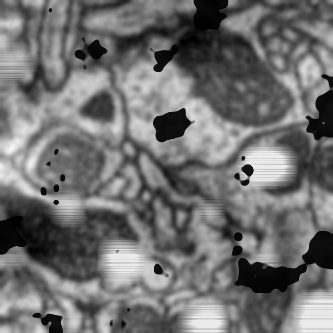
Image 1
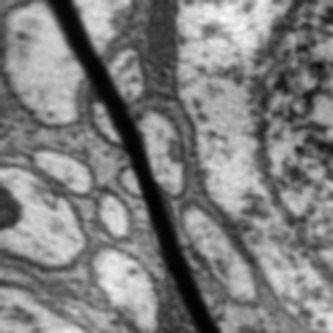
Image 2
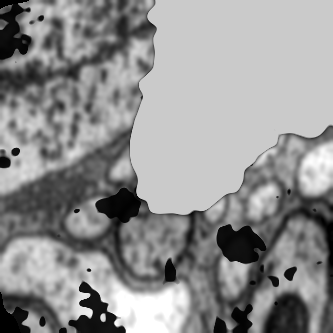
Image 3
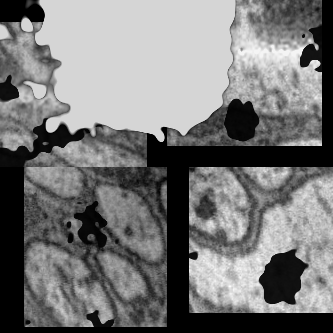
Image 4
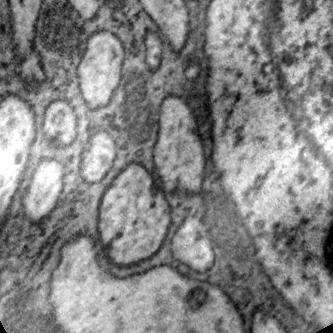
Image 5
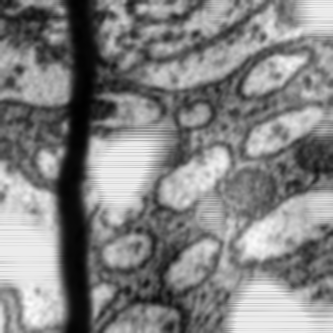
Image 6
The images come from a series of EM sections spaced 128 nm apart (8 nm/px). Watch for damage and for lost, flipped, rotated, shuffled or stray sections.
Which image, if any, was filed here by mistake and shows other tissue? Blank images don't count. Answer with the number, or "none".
1

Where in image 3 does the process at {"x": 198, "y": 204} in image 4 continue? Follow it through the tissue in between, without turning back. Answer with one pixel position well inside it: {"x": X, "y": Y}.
{"x": 152, "y": 234}

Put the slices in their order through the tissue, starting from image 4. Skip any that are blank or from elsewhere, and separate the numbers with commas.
4, 5, 3, 2, 6

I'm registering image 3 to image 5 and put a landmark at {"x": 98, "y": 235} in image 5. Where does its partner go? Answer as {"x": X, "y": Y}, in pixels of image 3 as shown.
{"x": 181, "y": 262}

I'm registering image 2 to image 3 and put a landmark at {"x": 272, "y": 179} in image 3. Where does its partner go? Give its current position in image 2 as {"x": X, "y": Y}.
{"x": 138, "y": 253}

